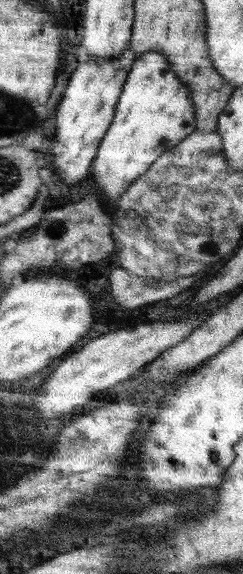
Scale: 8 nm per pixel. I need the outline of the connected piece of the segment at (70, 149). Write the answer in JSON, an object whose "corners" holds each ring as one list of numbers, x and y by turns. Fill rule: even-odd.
{"corners":[[130,44,124,48,120,58,112,60,89,60,78,66,66,82,66,91,57,108,56,131,52,139,53,172,68,186,80,184,91,170,101,140,104,138,120,98,120,93,132,69,135,57]]}

